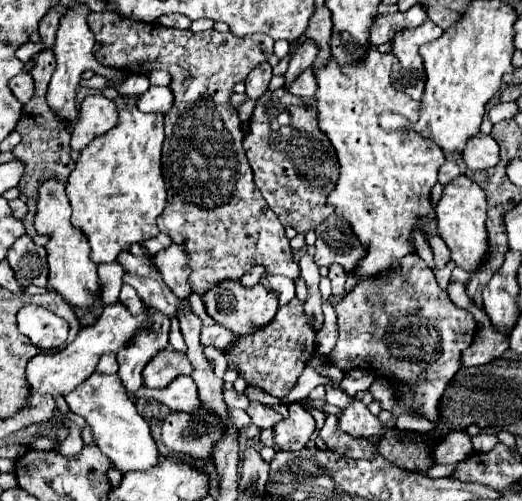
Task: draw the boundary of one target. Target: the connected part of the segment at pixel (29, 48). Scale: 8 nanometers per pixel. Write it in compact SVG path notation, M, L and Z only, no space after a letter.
M28 41L28 43L25 43L16 51L16 57L20 59L23 63L28 62L31 57L38 52L42 51L44 49L43 44L40 43L33 43L31 41Z

